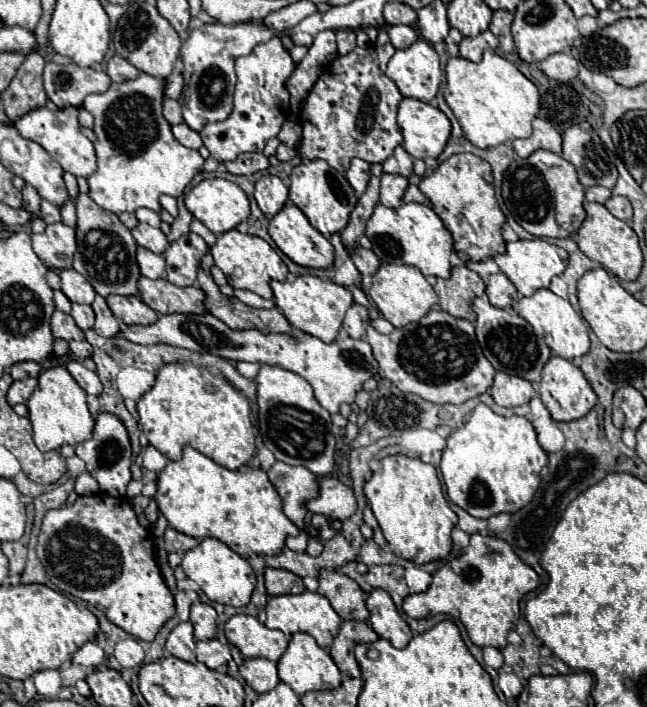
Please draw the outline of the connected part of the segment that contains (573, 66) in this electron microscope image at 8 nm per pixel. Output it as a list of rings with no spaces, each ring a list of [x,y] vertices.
[[[557,52],[557,54],[547,56],[539,64],[539,68],[543,70],[543,74],[547,78],[553,78],[559,82],[569,82],[569,80],[577,78],[577,72],[579,72],[577,60],[569,52]]]

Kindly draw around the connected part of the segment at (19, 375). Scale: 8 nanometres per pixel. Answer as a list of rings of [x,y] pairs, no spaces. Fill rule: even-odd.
[[[19,362],[11,368],[11,376],[13,380],[23,380],[27,376],[39,376],[41,366],[37,362]]]

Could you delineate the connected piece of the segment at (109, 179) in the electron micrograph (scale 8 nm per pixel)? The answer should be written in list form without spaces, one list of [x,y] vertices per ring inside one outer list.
[[[139,74],[137,80],[129,80],[123,84],[113,84],[105,94],[89,94],[83,102],[83,106],[93,114],[95,124],[93,132],[97,134],[95,142],[95,154],[97,154],[97,172],[87,178],[89,182],[89,196],[105,210],[113,214],[121,212],[135,212],[137,208],[151,208],[155,212],[161,212],[159,196],[169,194],[173,198],[181,196],[185,186],[191,182],[191,178],[203,168],[203,158],[197,150],[185,148],[179,144],[171,132],[171,124],[163,118],[163,86],[167,80],[153,78],[149,74]]]

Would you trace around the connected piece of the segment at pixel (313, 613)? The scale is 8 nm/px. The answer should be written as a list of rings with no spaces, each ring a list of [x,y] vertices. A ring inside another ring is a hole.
[[[303,592],[303,594],[283,594],[283,596],[273,596],[267,604],[267,628],[281,630],[283,634],[295,634],[295,632],[307,632],[311,634],[321,648],[329,648],[335,634],[339,632],[341,618],[337,612],[331,608],[329,600],[317,592]]]

